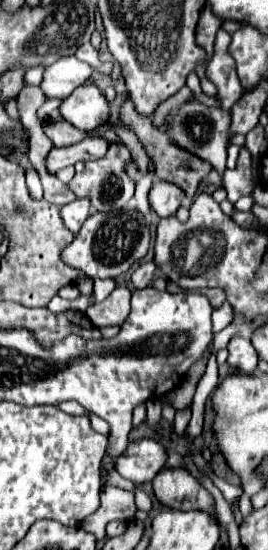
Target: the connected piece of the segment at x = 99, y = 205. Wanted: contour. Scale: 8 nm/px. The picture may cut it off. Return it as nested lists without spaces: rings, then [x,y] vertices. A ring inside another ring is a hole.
[[[111,142],[111,150],[107,150],[107,154],[103,158],[75,164],[77,172],[75,172],[73,180],[69,182],[69,188],[75,192],[77,198],[91,200],[91,208],[95,212],[119,210],[133,198],[133,190],[135,190],[135,184],[125,174],[125,160],[129,160],[129,158],[131,158],[131,154],[125,144]]]

